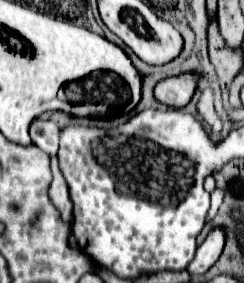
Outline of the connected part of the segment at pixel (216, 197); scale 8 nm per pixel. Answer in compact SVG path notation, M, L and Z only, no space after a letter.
M214 189L212 193L210 193L210 211L208 211L208 217L206 217L206 223L210 223L212 219L214 219L214 215L216 215L216 211L218 211L218 207L220 207L220 203L222 203L222 191L220 189Z

